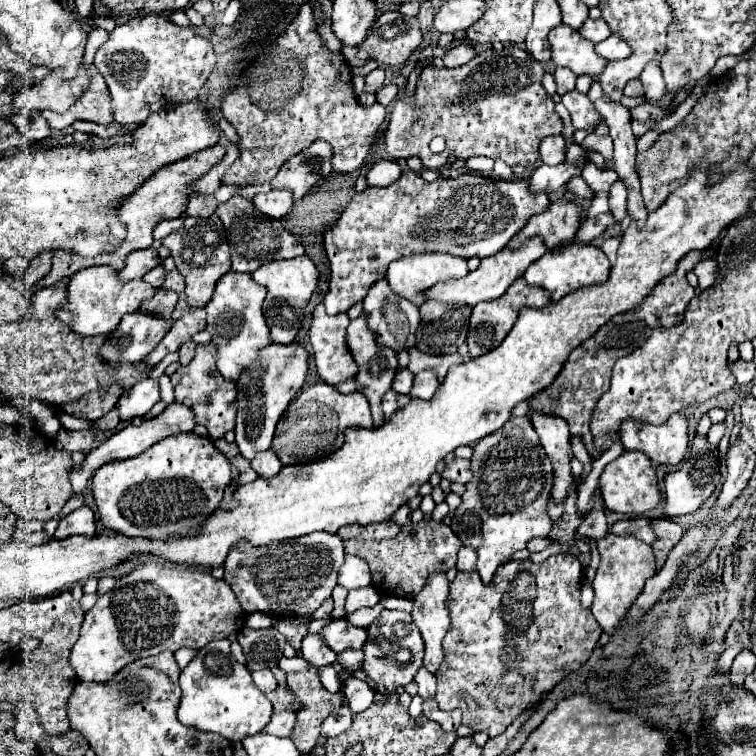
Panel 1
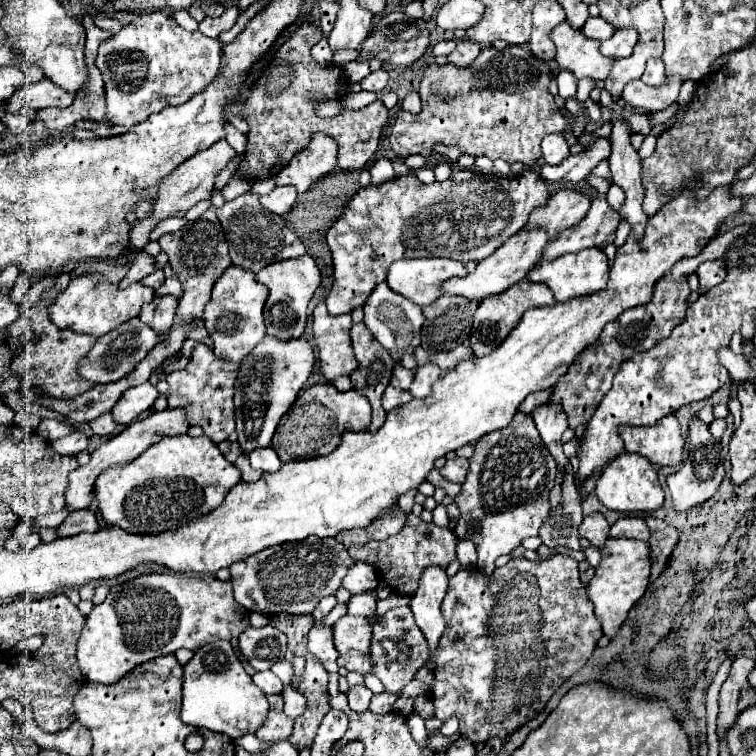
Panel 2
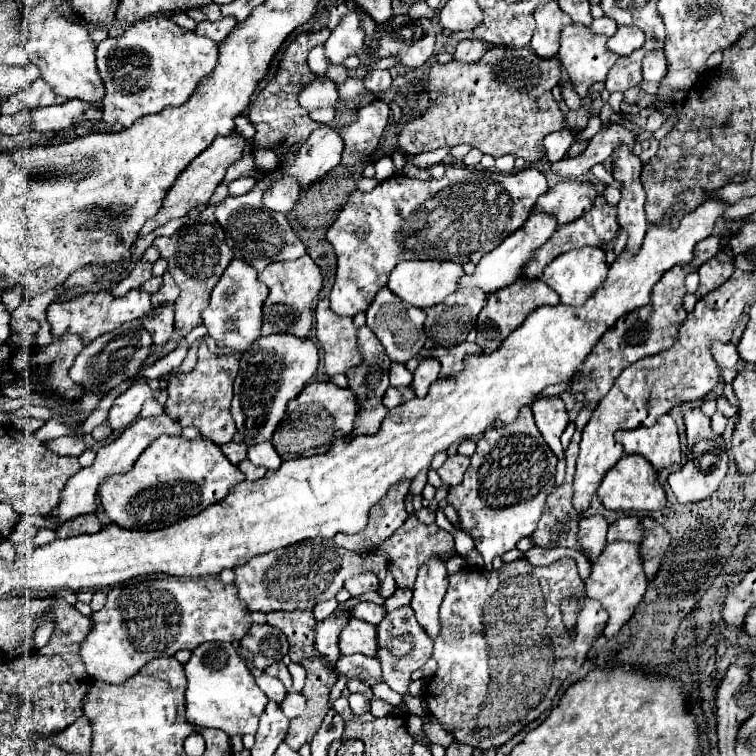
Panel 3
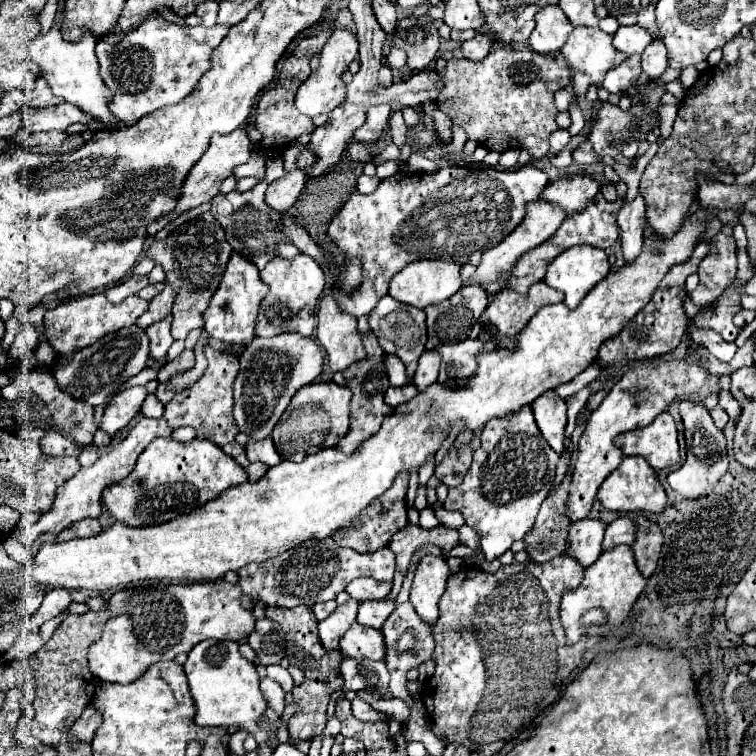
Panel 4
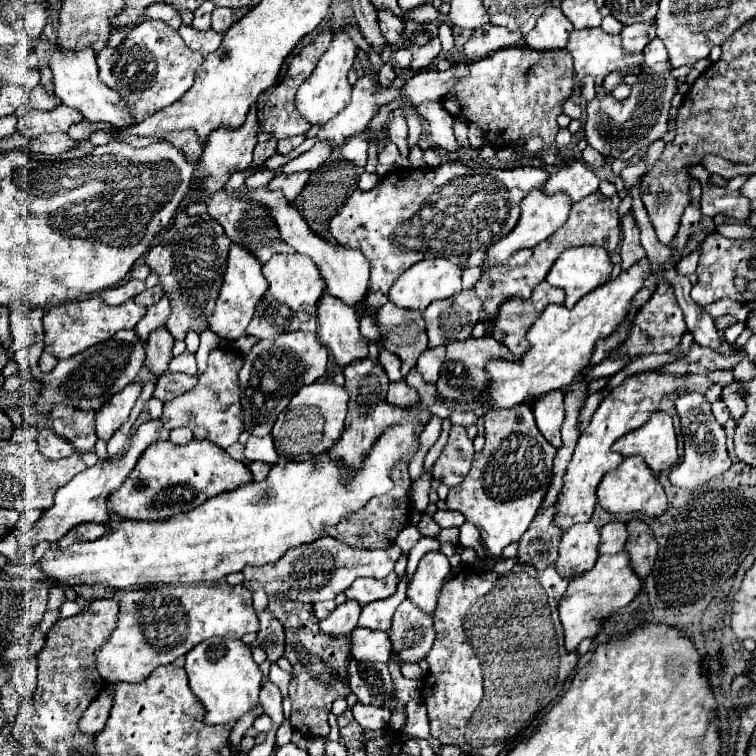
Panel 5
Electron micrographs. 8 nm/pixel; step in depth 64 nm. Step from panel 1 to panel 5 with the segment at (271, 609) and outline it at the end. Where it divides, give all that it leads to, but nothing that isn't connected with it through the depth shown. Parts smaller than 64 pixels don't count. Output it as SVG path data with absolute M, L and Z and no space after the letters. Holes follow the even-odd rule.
M322 536L320 540L314 540L312 544L302 544L300 548L288 550L276 564L264 564L264 566L248 566L244 568L244 588L250 592L264 590L268 596L282 596L290 602L324 602L334 600L340 592L348 588L348 584L354 582L358 576L372 576L372 578L384 578L394 570L394 564L400 556L398 546L388 546L386 550L358 550L352 546L346 546L332 536Z

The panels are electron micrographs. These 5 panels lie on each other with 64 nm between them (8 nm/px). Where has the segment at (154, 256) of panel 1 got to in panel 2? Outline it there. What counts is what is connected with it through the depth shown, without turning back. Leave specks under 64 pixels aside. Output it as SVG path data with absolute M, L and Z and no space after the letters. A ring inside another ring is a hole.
M140 250L140 252L134 252L132 254L132 264L126 272L126 276L120 280L120 288L126 288L128 284L132 282L140 282L142 278L146 278L150 272L154 272L154 256Z

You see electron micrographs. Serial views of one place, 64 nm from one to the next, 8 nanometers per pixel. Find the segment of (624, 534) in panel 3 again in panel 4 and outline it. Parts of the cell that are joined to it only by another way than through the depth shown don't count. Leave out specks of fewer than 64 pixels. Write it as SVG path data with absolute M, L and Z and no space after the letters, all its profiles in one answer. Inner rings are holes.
M618 518L612 524L608 524L602 548L610 550L610 548L614 548L618 544L632 544L632 540L636 540L634 520L630 520L630 518Z

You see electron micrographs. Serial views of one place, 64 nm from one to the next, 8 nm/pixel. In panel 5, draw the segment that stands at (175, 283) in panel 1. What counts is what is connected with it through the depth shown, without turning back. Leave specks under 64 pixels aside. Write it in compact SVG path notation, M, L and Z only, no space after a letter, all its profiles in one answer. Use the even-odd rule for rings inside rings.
M162 296L152 308L148 308L146 316L136 324L136 334L140 338L148 338L148 334L156 328L160 328L170 316L170 300L168 296Z

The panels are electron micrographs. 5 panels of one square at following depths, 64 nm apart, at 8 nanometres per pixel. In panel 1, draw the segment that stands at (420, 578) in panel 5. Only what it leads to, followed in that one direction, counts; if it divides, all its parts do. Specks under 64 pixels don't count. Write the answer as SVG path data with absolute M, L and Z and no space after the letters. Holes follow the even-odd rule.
M442 572L434 574L426 582L422 592L414 598L412 620L416 622L424 638L424 644L426 644L424 668L430 674L434 674L446 658L442 648L442 640L450 630L450 612L448 612L446 600L448 600L448 580L446 580L446 574Z

